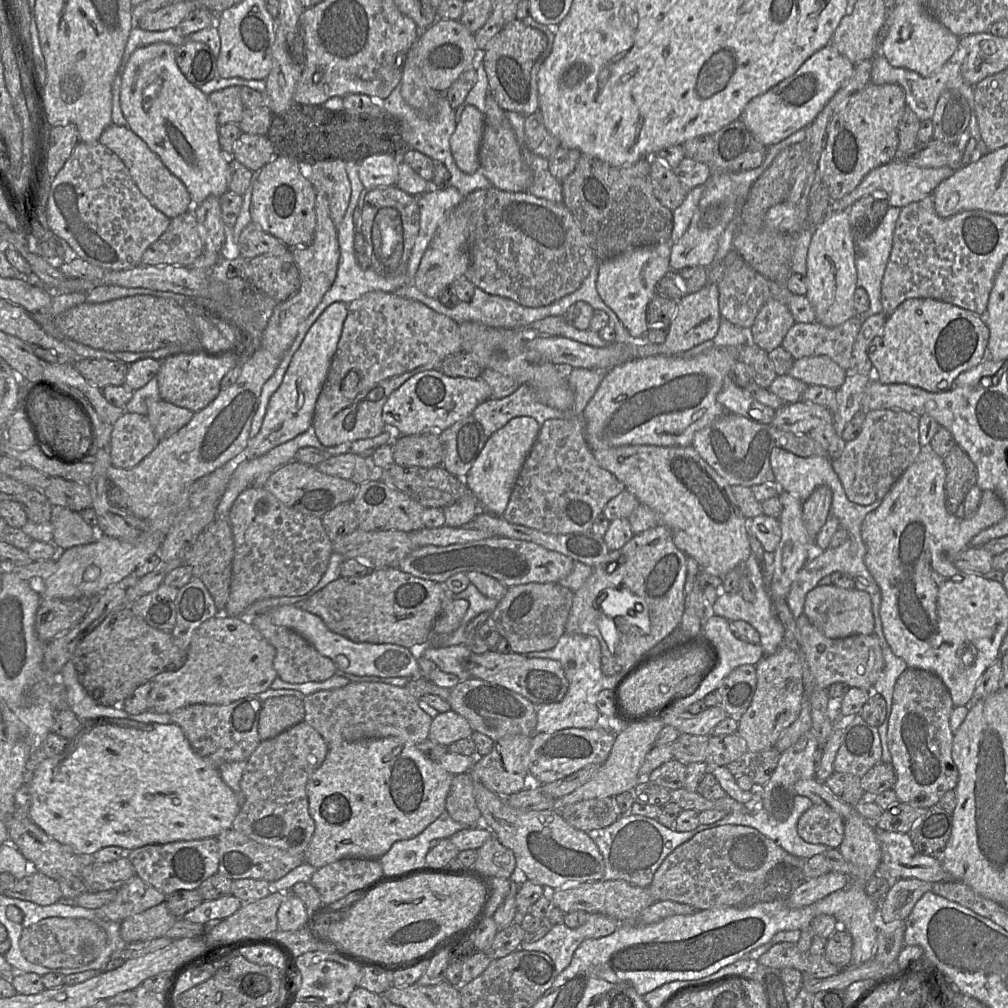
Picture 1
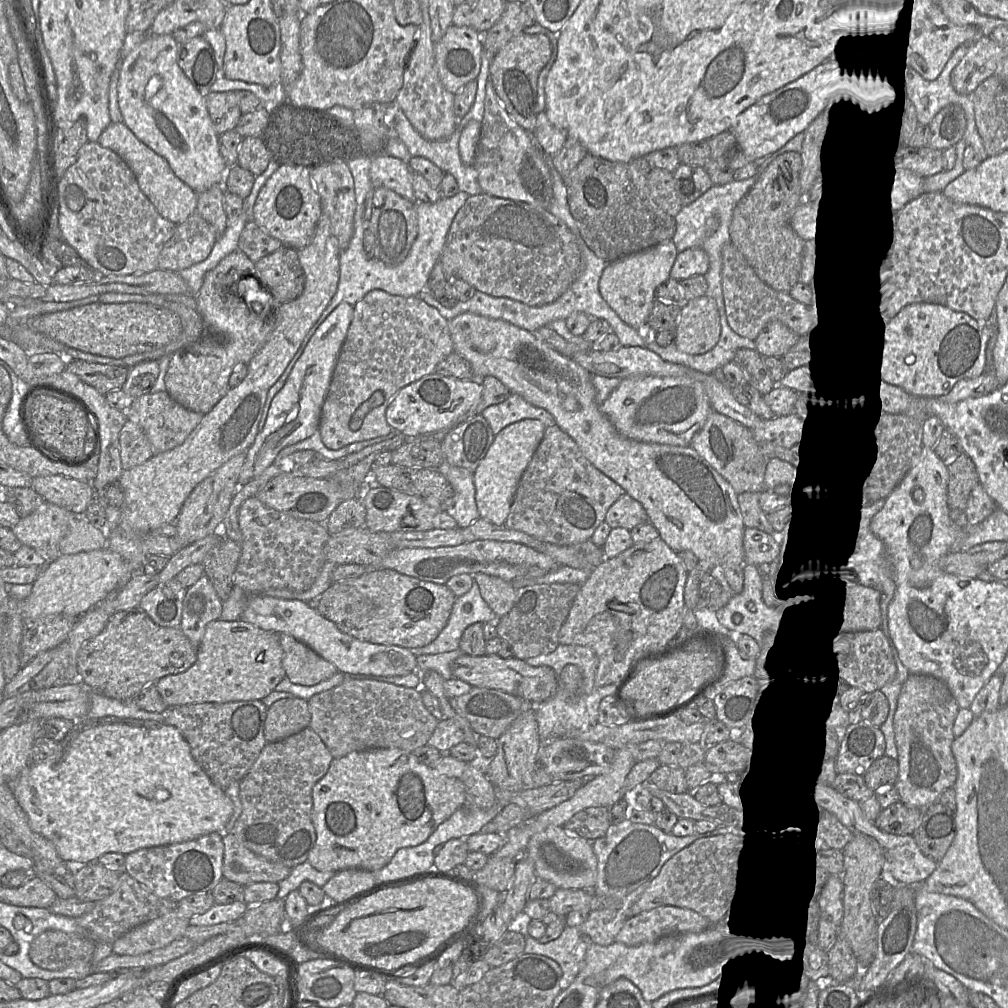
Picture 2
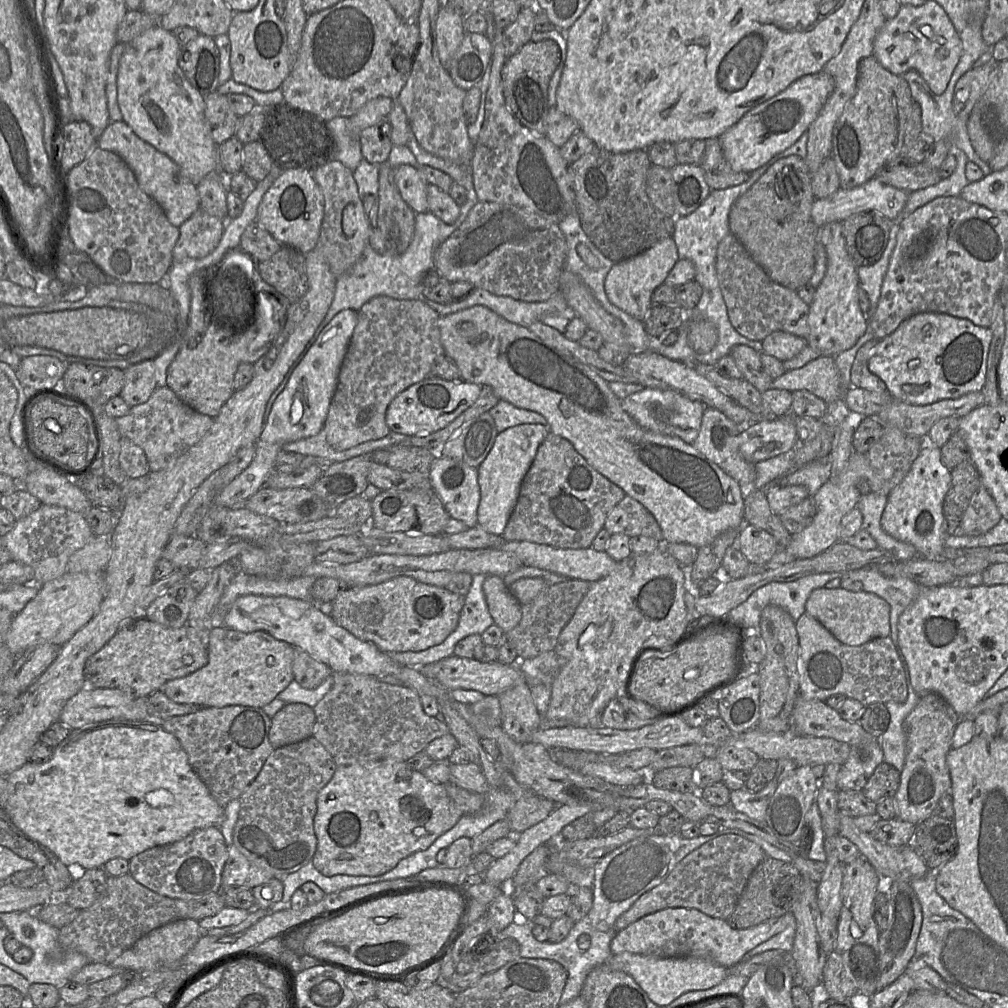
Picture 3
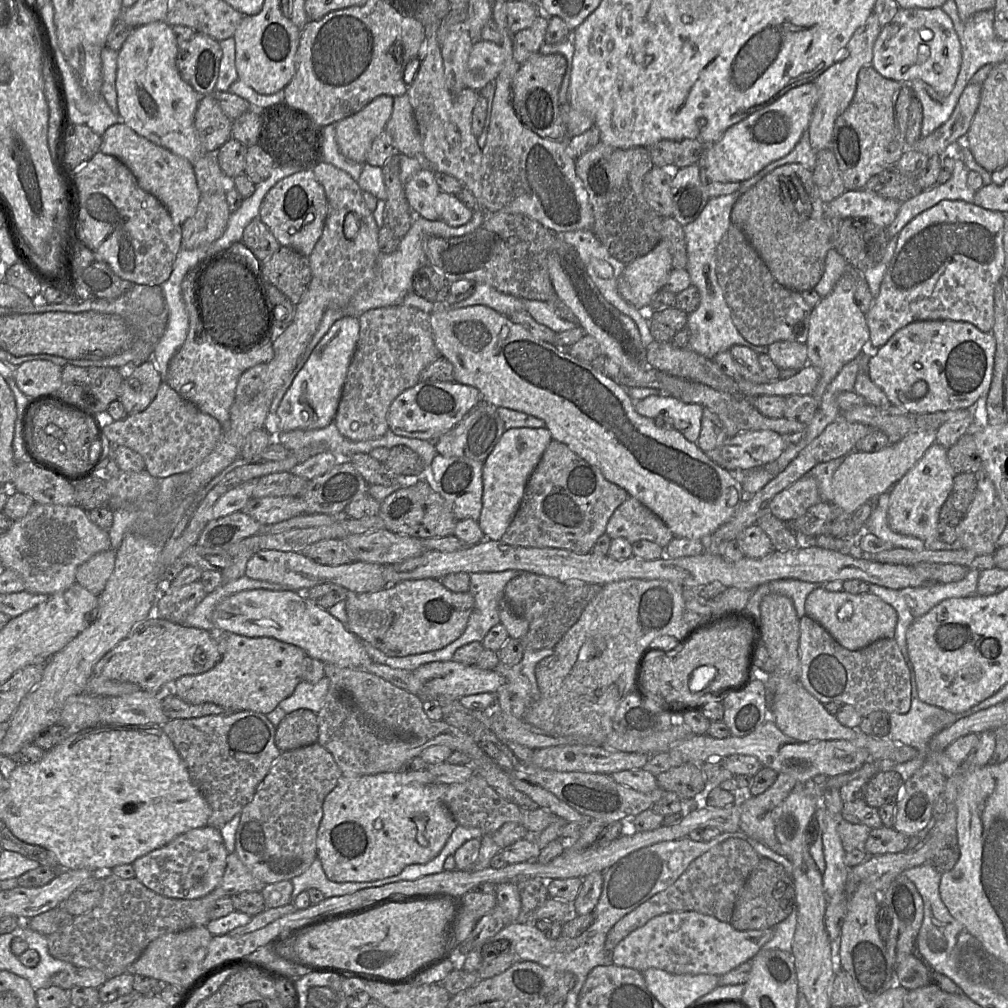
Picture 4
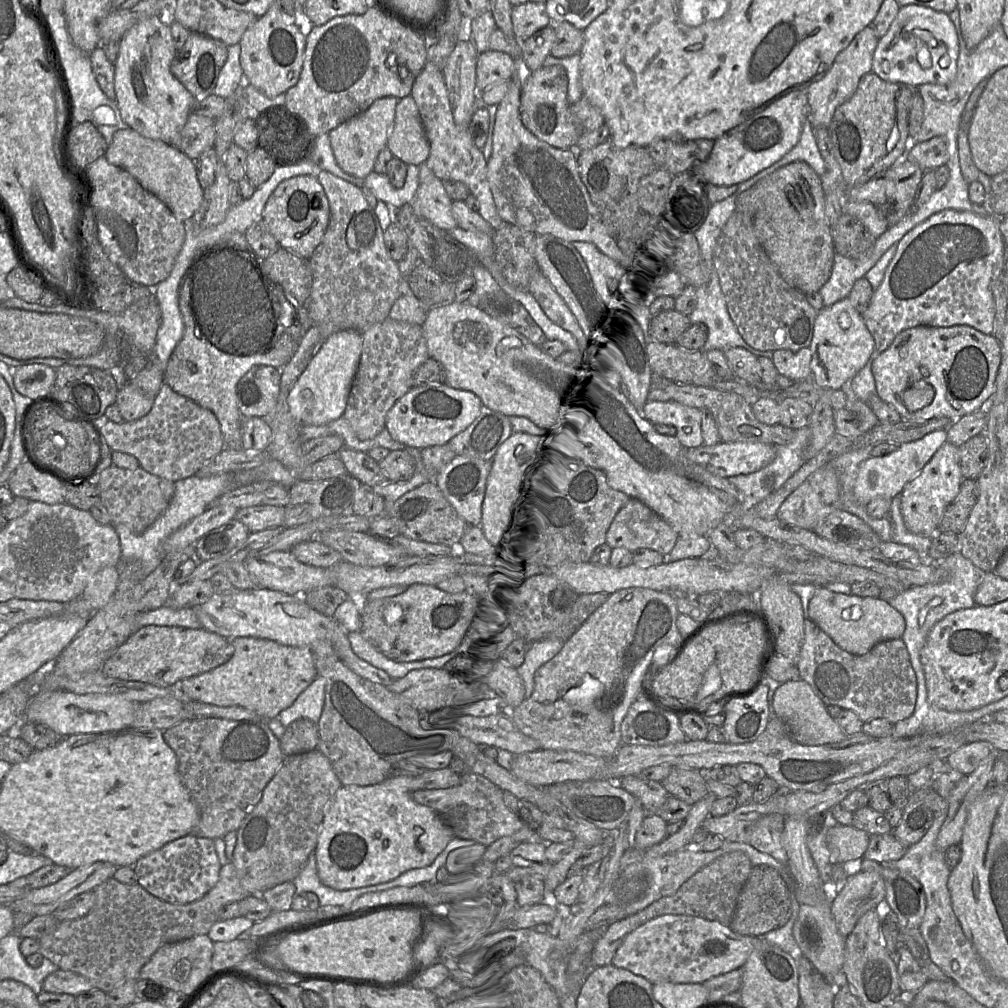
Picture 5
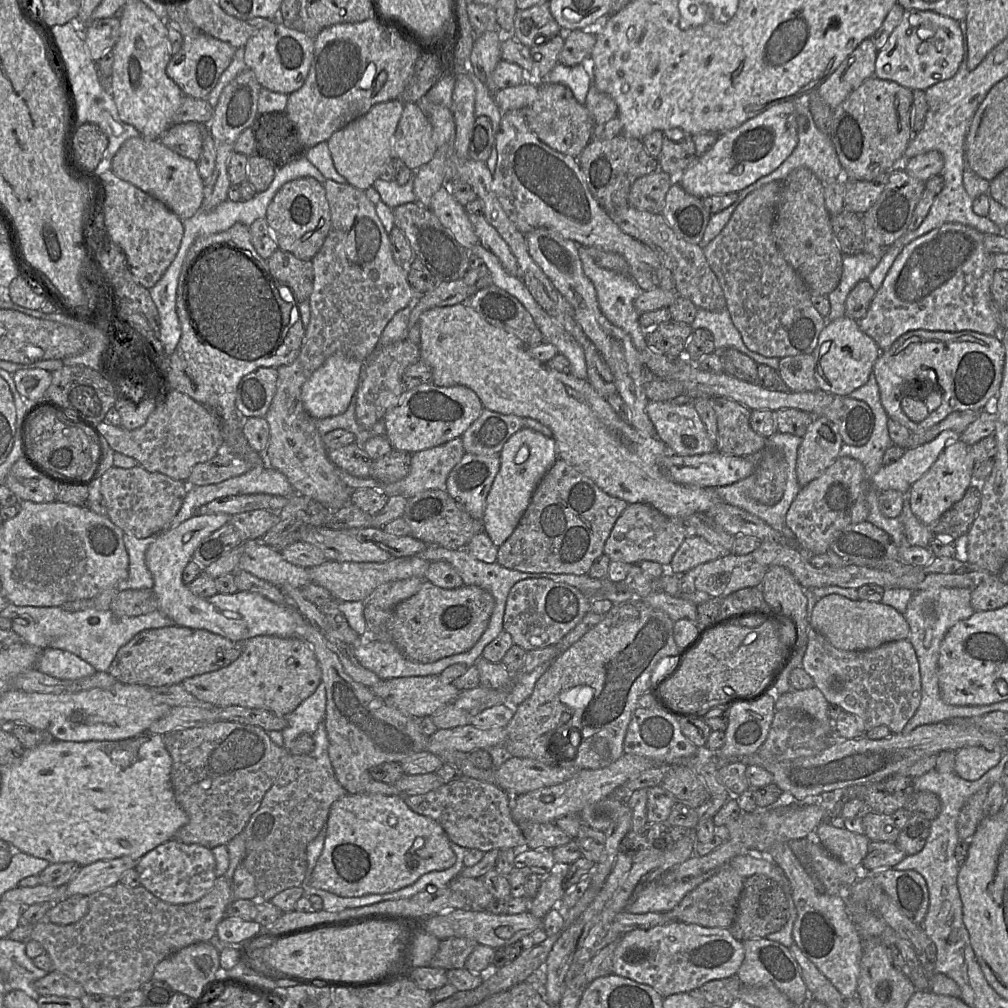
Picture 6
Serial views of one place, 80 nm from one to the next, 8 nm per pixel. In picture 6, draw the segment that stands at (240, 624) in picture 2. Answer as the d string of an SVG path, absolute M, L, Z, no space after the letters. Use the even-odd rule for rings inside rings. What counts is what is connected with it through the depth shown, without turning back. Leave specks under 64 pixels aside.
M255 636L245 640L241 655L226 667L185 679L181 685L197 699L212 704L214 707L242 706L261 709L285 716L314 693L322 682L321 670L309 643L298 637L281 638L277 636Z

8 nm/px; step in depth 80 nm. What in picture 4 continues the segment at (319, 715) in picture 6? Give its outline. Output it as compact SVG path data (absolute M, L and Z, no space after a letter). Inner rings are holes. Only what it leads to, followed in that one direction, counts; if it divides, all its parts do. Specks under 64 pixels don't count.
M326 676L314 684L301 681L294 692L282 700L279 706L286 714L300 708L309 709L318 714L325 701L329 683Z

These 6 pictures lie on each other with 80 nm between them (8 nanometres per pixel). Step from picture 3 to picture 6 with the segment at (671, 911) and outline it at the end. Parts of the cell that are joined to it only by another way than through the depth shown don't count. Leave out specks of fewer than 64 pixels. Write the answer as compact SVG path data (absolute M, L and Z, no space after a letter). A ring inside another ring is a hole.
M671 921L624 934L614 951L612 971L616 975L650 985L665 997L736 975L743 959L743 943L731 934L729 928Z

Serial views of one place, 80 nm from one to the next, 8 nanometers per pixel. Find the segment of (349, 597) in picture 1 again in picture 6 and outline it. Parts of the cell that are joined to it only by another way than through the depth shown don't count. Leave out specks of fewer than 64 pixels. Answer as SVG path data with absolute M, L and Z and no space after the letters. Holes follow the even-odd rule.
M425 580L419 591L398 603L392 615L392 641L409 660L422 663L468 651L485 631L495 606L493 596L477 586L444 589Z

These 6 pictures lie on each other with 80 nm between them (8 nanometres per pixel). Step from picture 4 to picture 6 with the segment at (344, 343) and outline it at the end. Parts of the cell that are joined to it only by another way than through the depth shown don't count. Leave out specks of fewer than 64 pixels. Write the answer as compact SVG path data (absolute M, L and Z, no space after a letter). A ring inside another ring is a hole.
M334 354L315 370L301 388L304 410L312 419L323 419L344 413L358 387L363 362L344 354Z

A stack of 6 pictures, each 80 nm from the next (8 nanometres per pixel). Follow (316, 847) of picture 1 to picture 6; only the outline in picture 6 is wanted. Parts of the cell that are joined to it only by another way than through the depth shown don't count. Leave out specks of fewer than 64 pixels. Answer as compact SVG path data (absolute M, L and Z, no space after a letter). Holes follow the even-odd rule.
M346 792L330 806L324 847L313 870L311 885L340 897L391 893L412 885L428 872L452 867L456 856L449 842L438 822L411 810L402 796Z

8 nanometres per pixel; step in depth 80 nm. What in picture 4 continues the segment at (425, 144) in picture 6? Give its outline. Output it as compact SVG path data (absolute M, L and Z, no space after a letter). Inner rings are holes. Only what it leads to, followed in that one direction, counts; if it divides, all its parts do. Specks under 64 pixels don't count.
M406 94L394 97L392 114L385 131L397 153L409 157L423 153L413 108Z

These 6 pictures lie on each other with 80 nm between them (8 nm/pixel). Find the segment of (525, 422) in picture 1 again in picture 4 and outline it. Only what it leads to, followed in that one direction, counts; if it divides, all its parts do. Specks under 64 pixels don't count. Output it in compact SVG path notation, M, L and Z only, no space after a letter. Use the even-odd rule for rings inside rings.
M513 428L506 430L483 463L482 509L478 520L486 538L500 541L522 501L526 484L552 440L545 428Z

